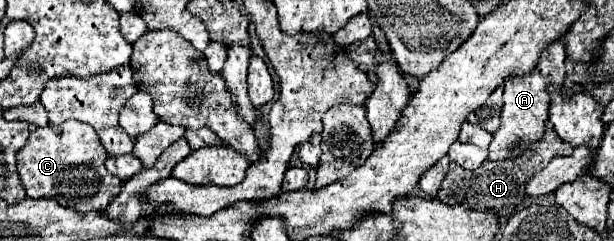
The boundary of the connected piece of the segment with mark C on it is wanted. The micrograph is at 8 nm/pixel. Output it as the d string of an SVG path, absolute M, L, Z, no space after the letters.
M78 120L32 130L26 146L16 154L18 174L30 198L54 198L58 204L74 206L80 212L106 210L110 198L120 190L120 180L104 166L106 158L98 134Z

